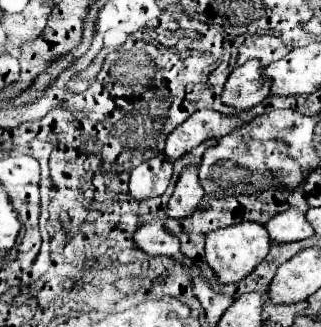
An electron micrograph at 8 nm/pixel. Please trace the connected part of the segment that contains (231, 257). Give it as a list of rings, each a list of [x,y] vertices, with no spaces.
[[[257,223],[231,225],[229,229],[217,229],[217,233],[209,233],[205,243],[205,261],[217,275],[219,283],[227,285],[227,283],[241,281],[249,273],[253,273],[253,269],[267,257],[269,247],[271,247],[271,241],[263,225],[257,225]]]

